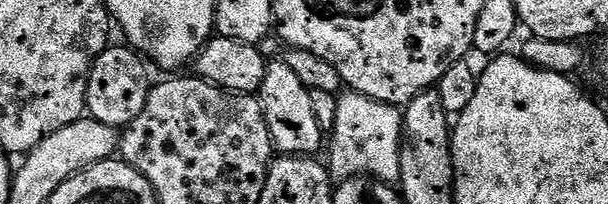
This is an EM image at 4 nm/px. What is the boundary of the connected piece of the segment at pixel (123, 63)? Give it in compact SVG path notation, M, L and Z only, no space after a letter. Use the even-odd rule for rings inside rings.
M112 44L99 58L91 64L91 74L87 77L87 113L97 123L109 123L109 127L119 129L132 125L145 111L145 103L151 94L153 84L152 78L147 78L148 62L136 50L128 47L126 44Z

